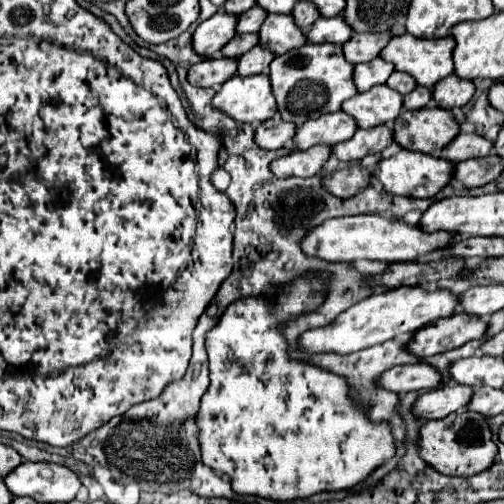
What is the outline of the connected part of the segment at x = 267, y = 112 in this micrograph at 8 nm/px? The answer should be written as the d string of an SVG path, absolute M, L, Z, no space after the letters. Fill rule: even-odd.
M266 74L246 76L246 78L232 76L230 80L226 80L222 84L222 88L212 98L212 108L224 112L226 116L230 116L232 120L236 120L240 124L244 124L244 122L254 124L254 122L264 122L276 114L276 100L274 100L272 86L270 86L270 80L266 78Z

